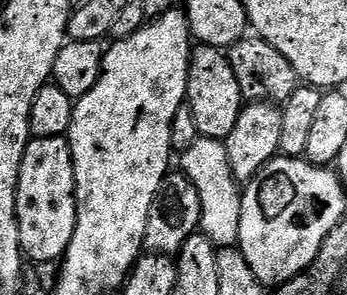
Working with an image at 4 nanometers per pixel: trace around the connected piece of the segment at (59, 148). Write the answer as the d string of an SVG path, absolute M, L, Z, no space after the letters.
M66 136L54 137L53 139L41 139L32 137L31 141L25 147L25 157L21 159L21 171L17 179L17 227L21 231L21 247L23 256L28 262L34 263L55 263L66 254L69 243L73 239L73 231L77 227L77 203L75 202L75 160L71 154L71 142Z

